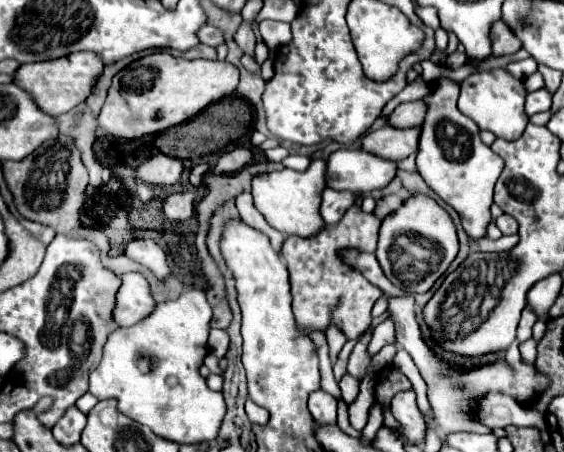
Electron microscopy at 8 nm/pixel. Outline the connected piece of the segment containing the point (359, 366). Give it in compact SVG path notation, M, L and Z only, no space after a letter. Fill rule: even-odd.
M367 329L361 335L348 360L347 373L353 375L355 379L361 379L367 373L367 367L371 363L371 355L367 355L367 341L371 341L371 329Z

